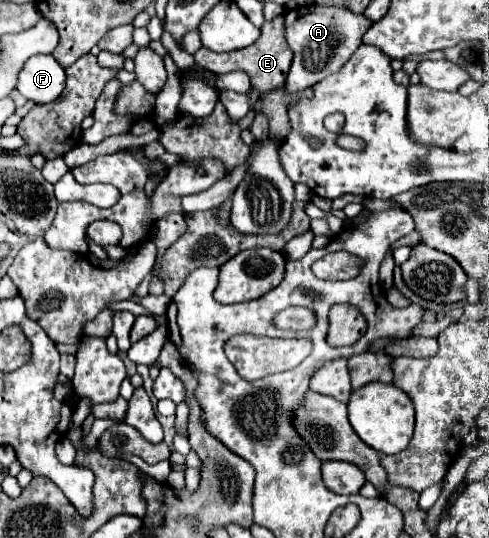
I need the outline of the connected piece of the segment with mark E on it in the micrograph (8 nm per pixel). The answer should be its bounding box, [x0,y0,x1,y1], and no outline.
[194,16,292,96]

